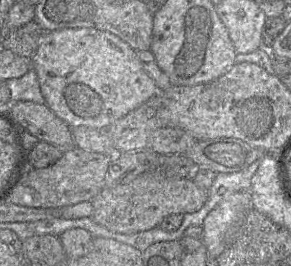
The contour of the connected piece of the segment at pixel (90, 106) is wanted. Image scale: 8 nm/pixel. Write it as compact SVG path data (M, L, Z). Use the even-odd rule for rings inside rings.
M90 27L63 28L46 32L32 56L45 104L70 127L107 129L159 93L154 80L143 69L138 53L120 37Z

